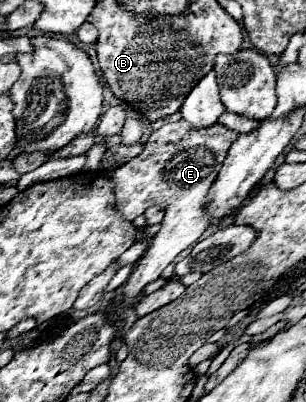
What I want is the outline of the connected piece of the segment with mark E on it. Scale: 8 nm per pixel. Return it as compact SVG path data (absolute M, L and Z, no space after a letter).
M185 120L169 122L149 136L145 150L137 158L117 168L111 176L115 182L115 208L126 220L133 221L153 205L161 206L165 212L161 230L151 240L149 250L135 264L129 280L121 286L121 298L127 306L135 304L139 292L149 282L157 280L163 268L171 264L181 250L193 246L209 228L209 214L205 210L209 202L207 194L237 136L237 132L223 124L213 124L211 128L189 128Z

